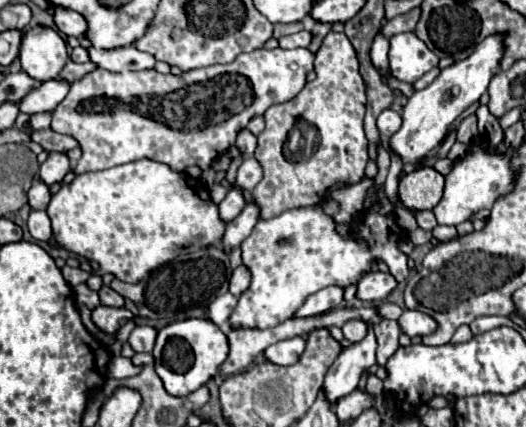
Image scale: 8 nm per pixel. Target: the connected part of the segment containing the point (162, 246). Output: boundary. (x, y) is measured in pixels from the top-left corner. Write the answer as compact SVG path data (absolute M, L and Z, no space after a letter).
M147 158L75 176L71 184L61 186L61 190L51 198L47 214L51 218L53 236L65 250L99 262L101 268L97 274L115 274L115 278L123 282L139 282L149 270L169 262L169 258L175 258L193 244L195 248L205 248L221 242L221 234L225 232L223 222L217 218L217 204L211 200L209 190L201 180L183 172L173 172L169 166Z

